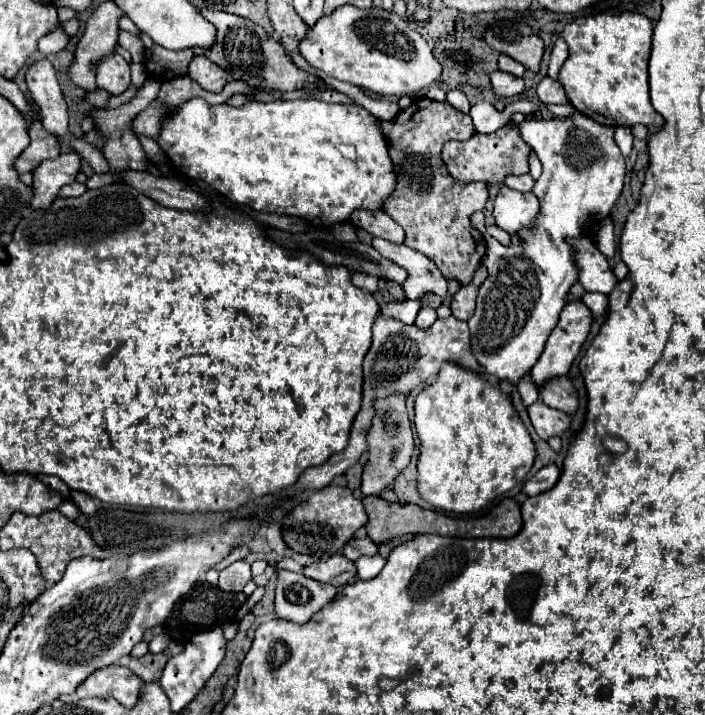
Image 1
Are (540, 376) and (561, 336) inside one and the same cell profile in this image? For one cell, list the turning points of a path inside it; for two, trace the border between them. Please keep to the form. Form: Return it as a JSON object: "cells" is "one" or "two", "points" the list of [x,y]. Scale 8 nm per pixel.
{"cells":"one","points":[[551,370]]}

